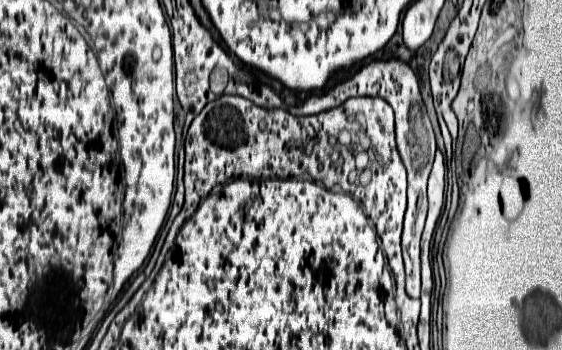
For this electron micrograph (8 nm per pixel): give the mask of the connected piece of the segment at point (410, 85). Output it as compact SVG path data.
M400 58L390 60L372 60L364 64L358 72L354 72L350 78L340 80L326 92L310 94L299 106L289 106L288 111L294 116L309 116L326 112L328 108L336 108L342 102L346 102L352 96L380 96L384 98L396 114L396 142L400 158L408 170L408 210L404 218L404 232L402 232L402 252L404 252L404 264L406 264L406 294L410 298L420 298L420 236L426 220L426 182L430 174L430 162L434 162L434 150L436 140L432 132L432 124L426 116L426 106L420 94L420 82L416 72L402 62Z

